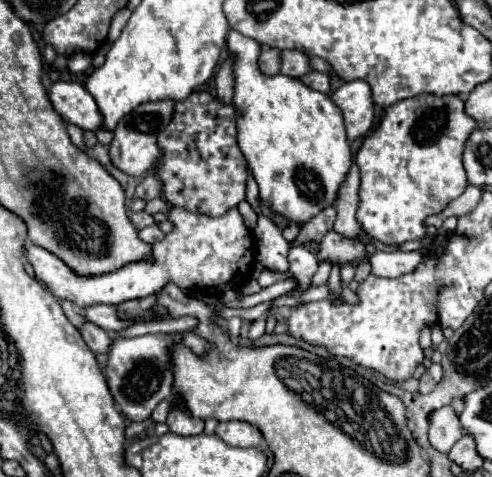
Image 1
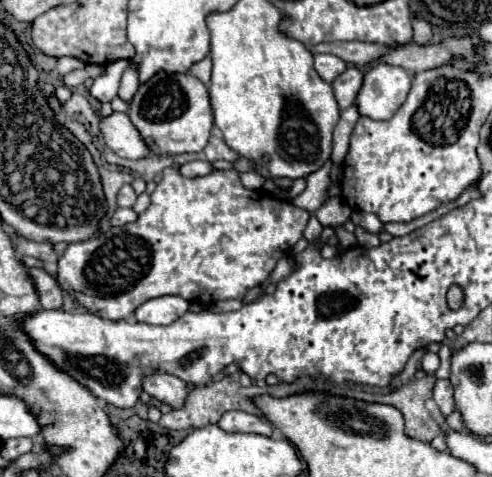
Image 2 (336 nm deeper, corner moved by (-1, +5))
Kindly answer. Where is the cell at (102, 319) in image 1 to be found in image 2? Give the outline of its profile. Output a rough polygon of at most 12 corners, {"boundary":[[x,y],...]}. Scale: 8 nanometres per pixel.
{"boundary":[[159,296],[135,310],[145,324],[173,324],[189,310],[181,296]]}

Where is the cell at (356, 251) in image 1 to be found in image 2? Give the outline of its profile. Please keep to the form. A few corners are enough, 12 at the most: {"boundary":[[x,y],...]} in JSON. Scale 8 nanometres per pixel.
{"boundary":[[331,160],[307,176],[293,204],[311,212],[329,200]]}

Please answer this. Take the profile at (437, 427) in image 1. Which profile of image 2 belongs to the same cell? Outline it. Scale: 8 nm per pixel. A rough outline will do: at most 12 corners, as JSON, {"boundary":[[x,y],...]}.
{"boundary":[[437,380],[433,400],[443,418],[455,410],[449,380]]}

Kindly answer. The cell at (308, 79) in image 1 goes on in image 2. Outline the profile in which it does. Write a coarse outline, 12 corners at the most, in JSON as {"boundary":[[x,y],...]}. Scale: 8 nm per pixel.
{"boundary":[[349,66],[333,80],[335,98],[341,110],[355,102],[363,72]]}

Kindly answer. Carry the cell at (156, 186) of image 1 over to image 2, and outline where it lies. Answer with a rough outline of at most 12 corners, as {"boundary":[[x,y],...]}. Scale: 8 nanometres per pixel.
{"boundary":[[187,162],[179,166],[183,176],[205,176],[213,168],[209,162]]}

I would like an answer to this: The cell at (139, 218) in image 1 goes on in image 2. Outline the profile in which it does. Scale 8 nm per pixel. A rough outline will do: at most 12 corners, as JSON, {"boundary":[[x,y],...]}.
{"boundary":[[131,184],[119,190],[117,204],[123,208],[133,208],[137,194]]}

